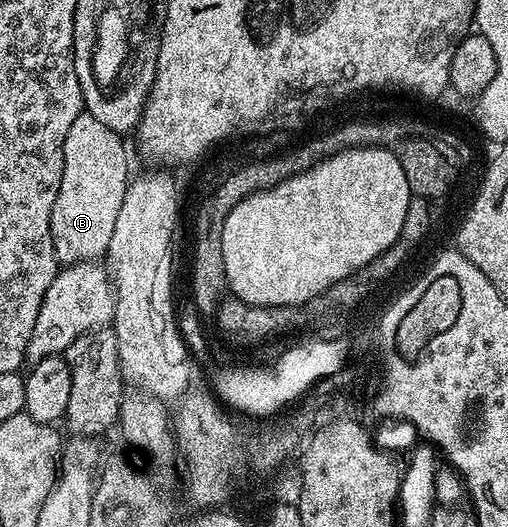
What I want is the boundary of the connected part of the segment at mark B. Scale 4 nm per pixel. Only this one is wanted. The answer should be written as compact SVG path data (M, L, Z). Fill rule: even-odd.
M86 111L70 123L62 147L62 183L50 219L57 262L74 265L78 261L96 261L107 254L114 222L130 180L124 141L121 134L110 131L106 123L98 123L98 119Z

